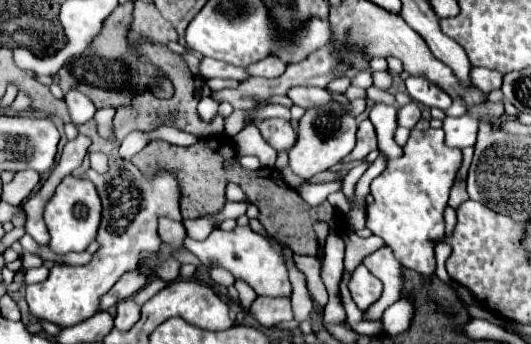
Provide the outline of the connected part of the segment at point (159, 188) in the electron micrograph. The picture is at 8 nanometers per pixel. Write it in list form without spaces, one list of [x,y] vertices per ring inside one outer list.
[[[123,159],[109,163],[109,171],[99,175],[93,169],[85,173],[99,191],[103,201],[103,219],[97,241],[101,249],[93,255],[93,261],[83,267],[68,264],[53,265],[49,277],[41,283],[27,285],[29,311],[37,319],[51,321],[59,327],[71,327],[99,311],[99,299],[105,295],[125,271],[135,269],[141,251],[159,251],[161,239],[157,235],[157,217],[165,215],[173,221],[181,221],[179,213],[179,185],[171,173],[157,173],[147,181],[141,171]]]

